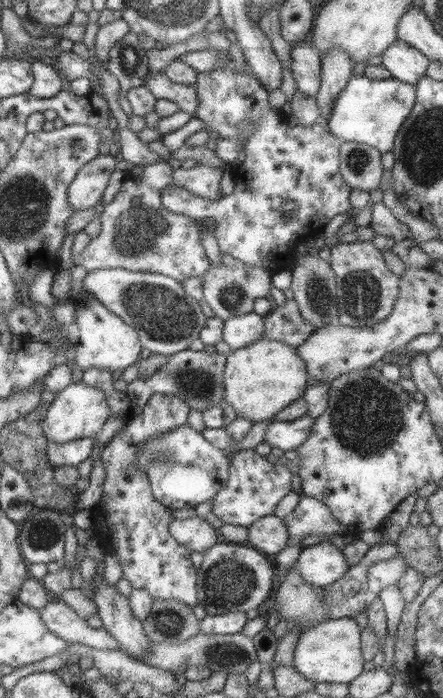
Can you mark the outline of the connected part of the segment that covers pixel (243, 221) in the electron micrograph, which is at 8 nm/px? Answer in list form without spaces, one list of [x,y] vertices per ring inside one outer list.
[[[245,63],[243,68],[244,73],[228,71],[226,74],[199,76],[195,84],[199,104],[193,114],[193,117],[206,123],[206,130],[215,131],[219,137],[235,141],[240,138],[240,133],[236,130],[239,122],[250,122],[254,126],[251,136],[242,139],[246,154],[243,178],[234,180],[235,187],[231,194],[222,195],[217,200],[203,199],[187,190],[168,187],[160,191],[160,202],[165,210],[182,217],[183,220],[212,221],[215,224],[213,235],[221,253],[231,255],[234,260],[246,266],[279,272],[289,267],[295,245],[320,235],[325,224],[336,214],[352,213],[348,198],[352,188],[342,180],[338,170],[339,141],[324,130],[321,120],[318,118],[311,127],[296,125],[289,128],[285,120],[286,111],[270,108],[267,101],[269,90],[265,90],[261,82],[253,76],[249,64]]]

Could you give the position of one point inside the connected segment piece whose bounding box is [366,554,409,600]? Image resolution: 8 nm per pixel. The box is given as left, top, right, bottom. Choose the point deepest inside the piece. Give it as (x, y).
(381, 574)

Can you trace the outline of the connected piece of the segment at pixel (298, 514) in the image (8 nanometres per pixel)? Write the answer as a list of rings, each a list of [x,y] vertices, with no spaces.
[[[299,493],[298,498],[293,510],[282,519],[290,539],[319,533],[346,534],[345,526],[333,518],[322,502]]]

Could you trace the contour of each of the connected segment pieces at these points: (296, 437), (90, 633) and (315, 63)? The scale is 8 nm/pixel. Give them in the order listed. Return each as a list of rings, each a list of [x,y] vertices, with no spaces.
[[[303,415],[295,420],[280,421],[273,419],[273,423],[267,425],[267,431],[263,435],[263,441],[271,448],[279,450],[296,450],[307,439],[315,419]]]
[[[61,600],[49,601],[39,612],[45,629],[65,643],[77,643],[95,650],[124,652],[116,641],[101,627],[90,628]]]
[[[302,41],[300,46],[291,47],[290,71],[297,91],[316,98],[320,85],[320,56],[310,41]]]

